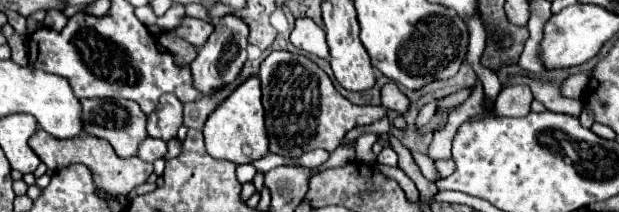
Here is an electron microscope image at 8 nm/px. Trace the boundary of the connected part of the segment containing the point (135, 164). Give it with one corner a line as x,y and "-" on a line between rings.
38,130
32,138
30,138
30,146
32,150
36,150
36,154
40,156
40,160
50,168
50,170
60,170
64,166
70,164
84,164
92,170
94,178
96,178
96,186
100,186
100,190
114,194
114,196
128,196
136,186
144,184
148,180
148,176
152,174
152,164
142,162
138,156
132,158
120,158
114,148
110,146
108,140
96,138
96,136
88,136
84,134
84,138
70,138
70,140
60,140
60,138
52,138
48,132

